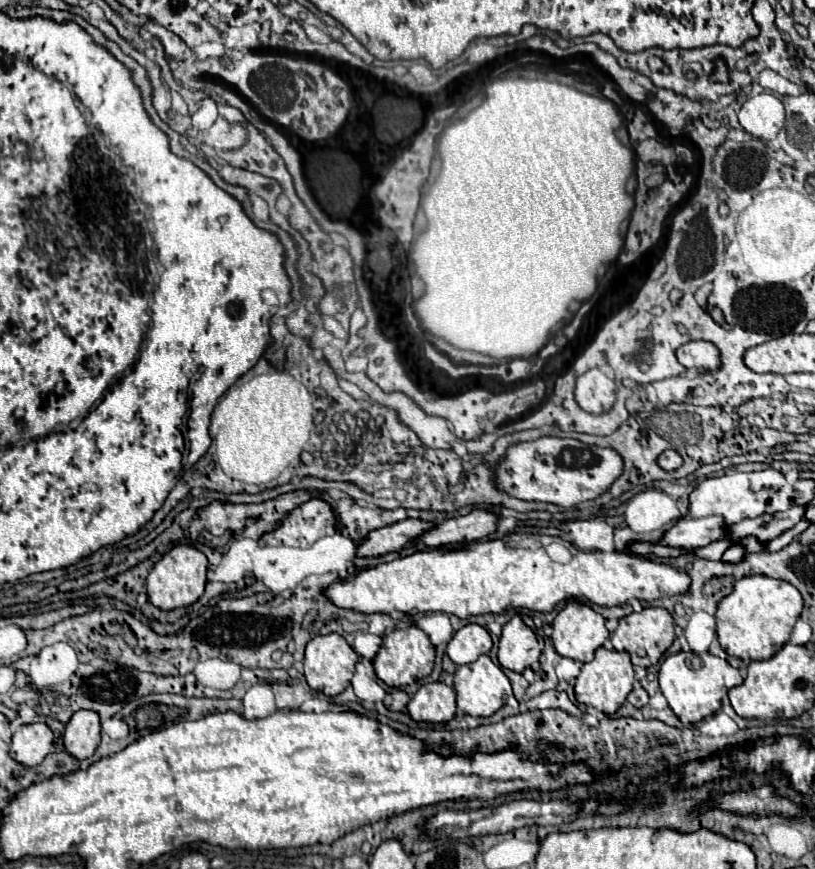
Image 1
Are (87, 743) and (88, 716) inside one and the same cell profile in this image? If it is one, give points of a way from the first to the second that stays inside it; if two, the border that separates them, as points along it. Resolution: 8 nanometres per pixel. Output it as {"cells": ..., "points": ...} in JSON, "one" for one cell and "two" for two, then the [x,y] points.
{"cells":"one","points":[[83,736]]}

